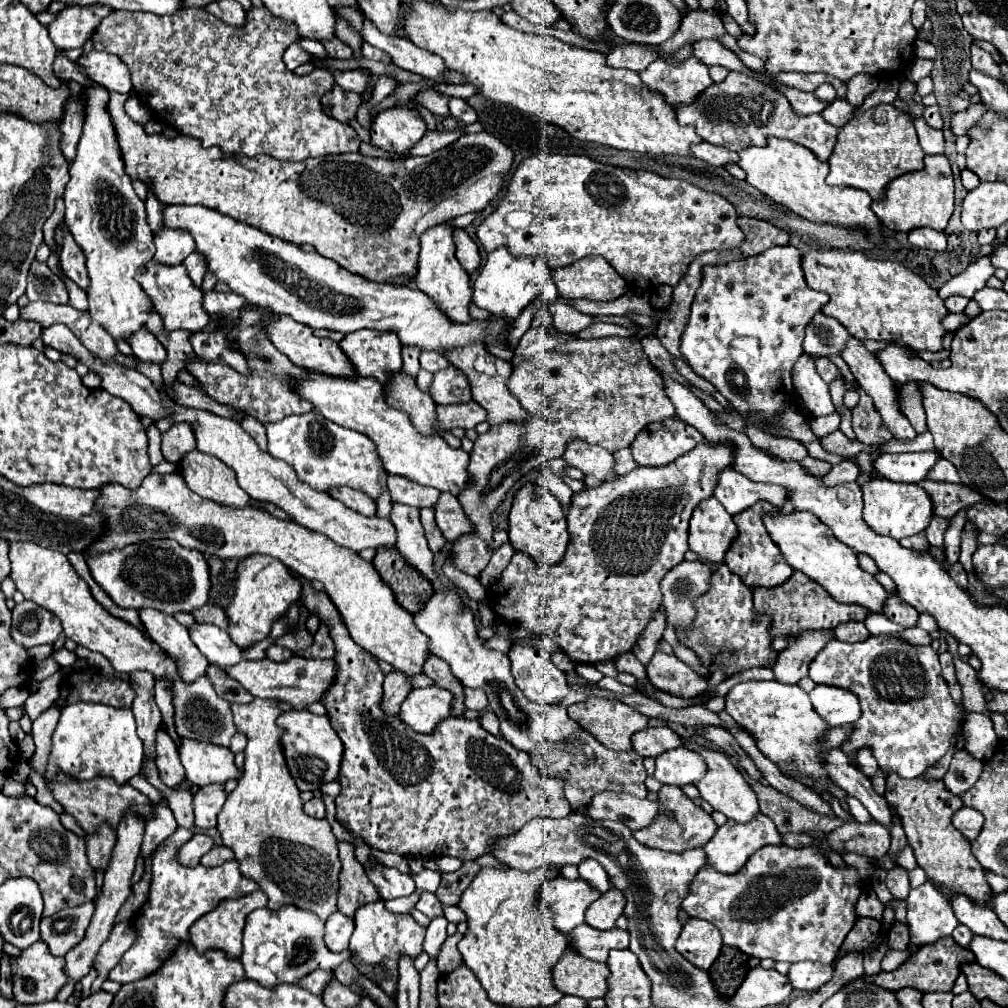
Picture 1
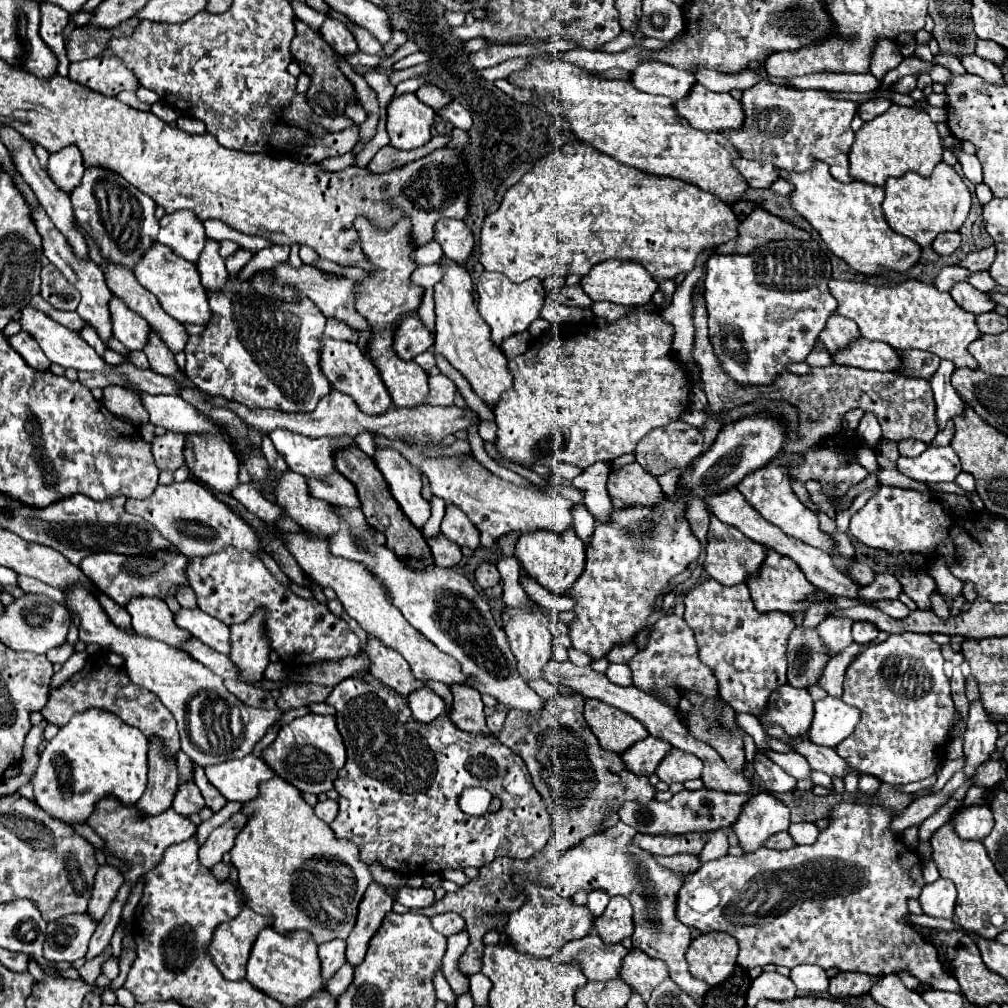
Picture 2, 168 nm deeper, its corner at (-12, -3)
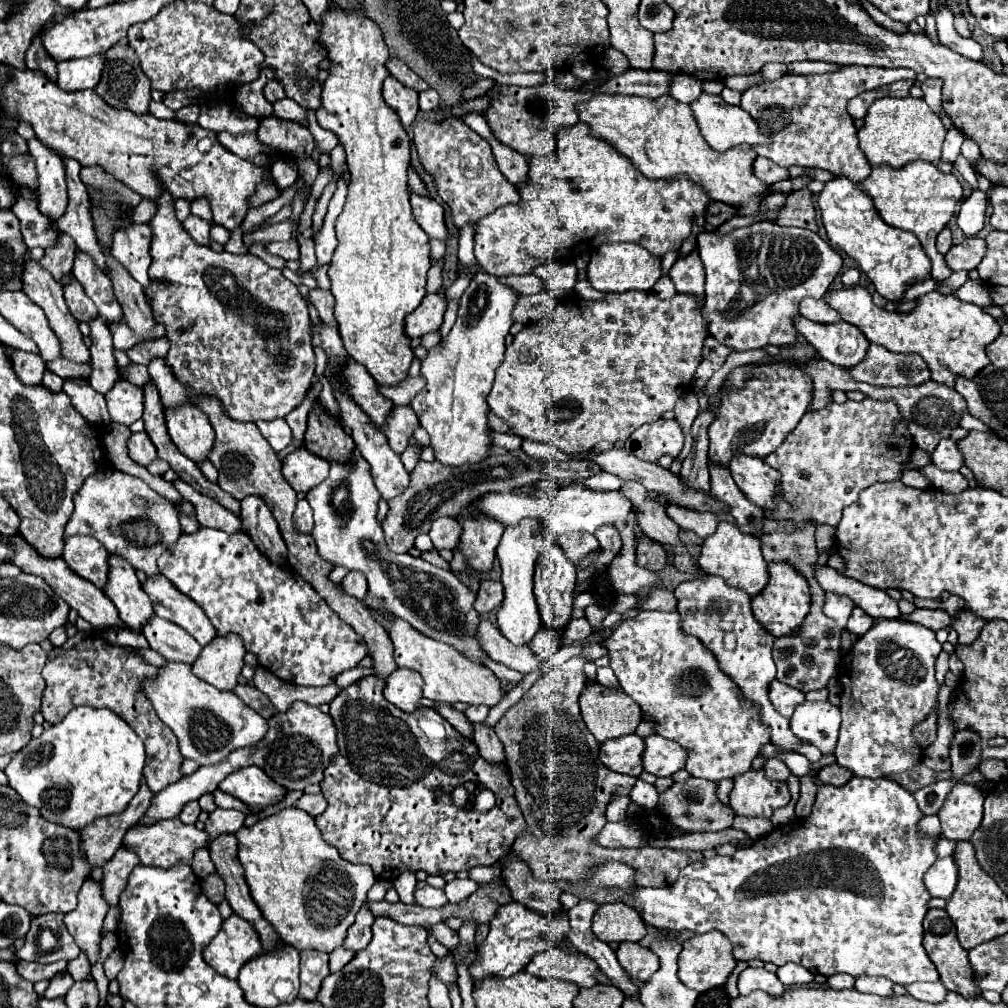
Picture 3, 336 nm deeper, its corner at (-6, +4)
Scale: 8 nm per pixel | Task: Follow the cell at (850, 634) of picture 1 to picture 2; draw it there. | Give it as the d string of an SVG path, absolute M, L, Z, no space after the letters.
M856 621L852 625L852 637L856 643L870 643L876 639L876 635L878 635L876 625L872 625L868 621Z

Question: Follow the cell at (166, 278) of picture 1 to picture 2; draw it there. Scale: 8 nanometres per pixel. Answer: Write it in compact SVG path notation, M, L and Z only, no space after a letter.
M154 243L134 267L134 275L142 287L146 287L152 295L156 295L164 311L168 311L168 315L174 317L176 321L198 323L198 325L208 323L210 307L208 307L206 291L200 283L200 275L196 275L196 265L178 257L170 247L162 243Z

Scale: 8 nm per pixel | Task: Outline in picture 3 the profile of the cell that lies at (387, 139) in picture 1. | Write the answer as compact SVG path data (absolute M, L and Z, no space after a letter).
M388 76L382 86L382 96L384 96L384 102L398 114L404 128L408 128L416 120L416 114L420 110L418 92L406 88L394 76Z

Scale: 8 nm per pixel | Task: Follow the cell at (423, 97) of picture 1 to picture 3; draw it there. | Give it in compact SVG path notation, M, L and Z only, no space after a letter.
M396 58L388 60L386 68L390 70L390 74L392 74L394 78L398 78L402 84L406 84L408 88L412 88L412 90L416 90L416 92L422 92L422 90L428 90L428 88L430 88L420 76L416 76L416 72L412 72L404 62L398 62Z

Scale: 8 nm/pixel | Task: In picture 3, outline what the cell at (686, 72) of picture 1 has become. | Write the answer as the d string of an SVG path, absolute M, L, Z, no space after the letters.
M704 92L702 96L698 96L698 100L694 100L694 104L690 104L690 110L694 112L694 118L702 130L702 136L718 152L726 152L728 148L738 146L738 144L768 144L770 142L770 138L758 130L756 122L752 120L752 116L748 116L746 110L724 102L716 94Z

